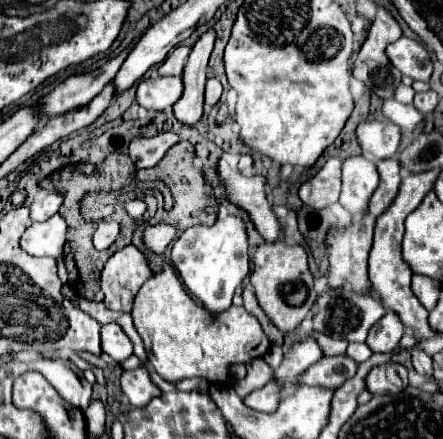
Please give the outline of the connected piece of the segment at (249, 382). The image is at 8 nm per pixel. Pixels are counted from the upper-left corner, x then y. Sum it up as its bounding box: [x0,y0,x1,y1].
[235,358,273,398]

